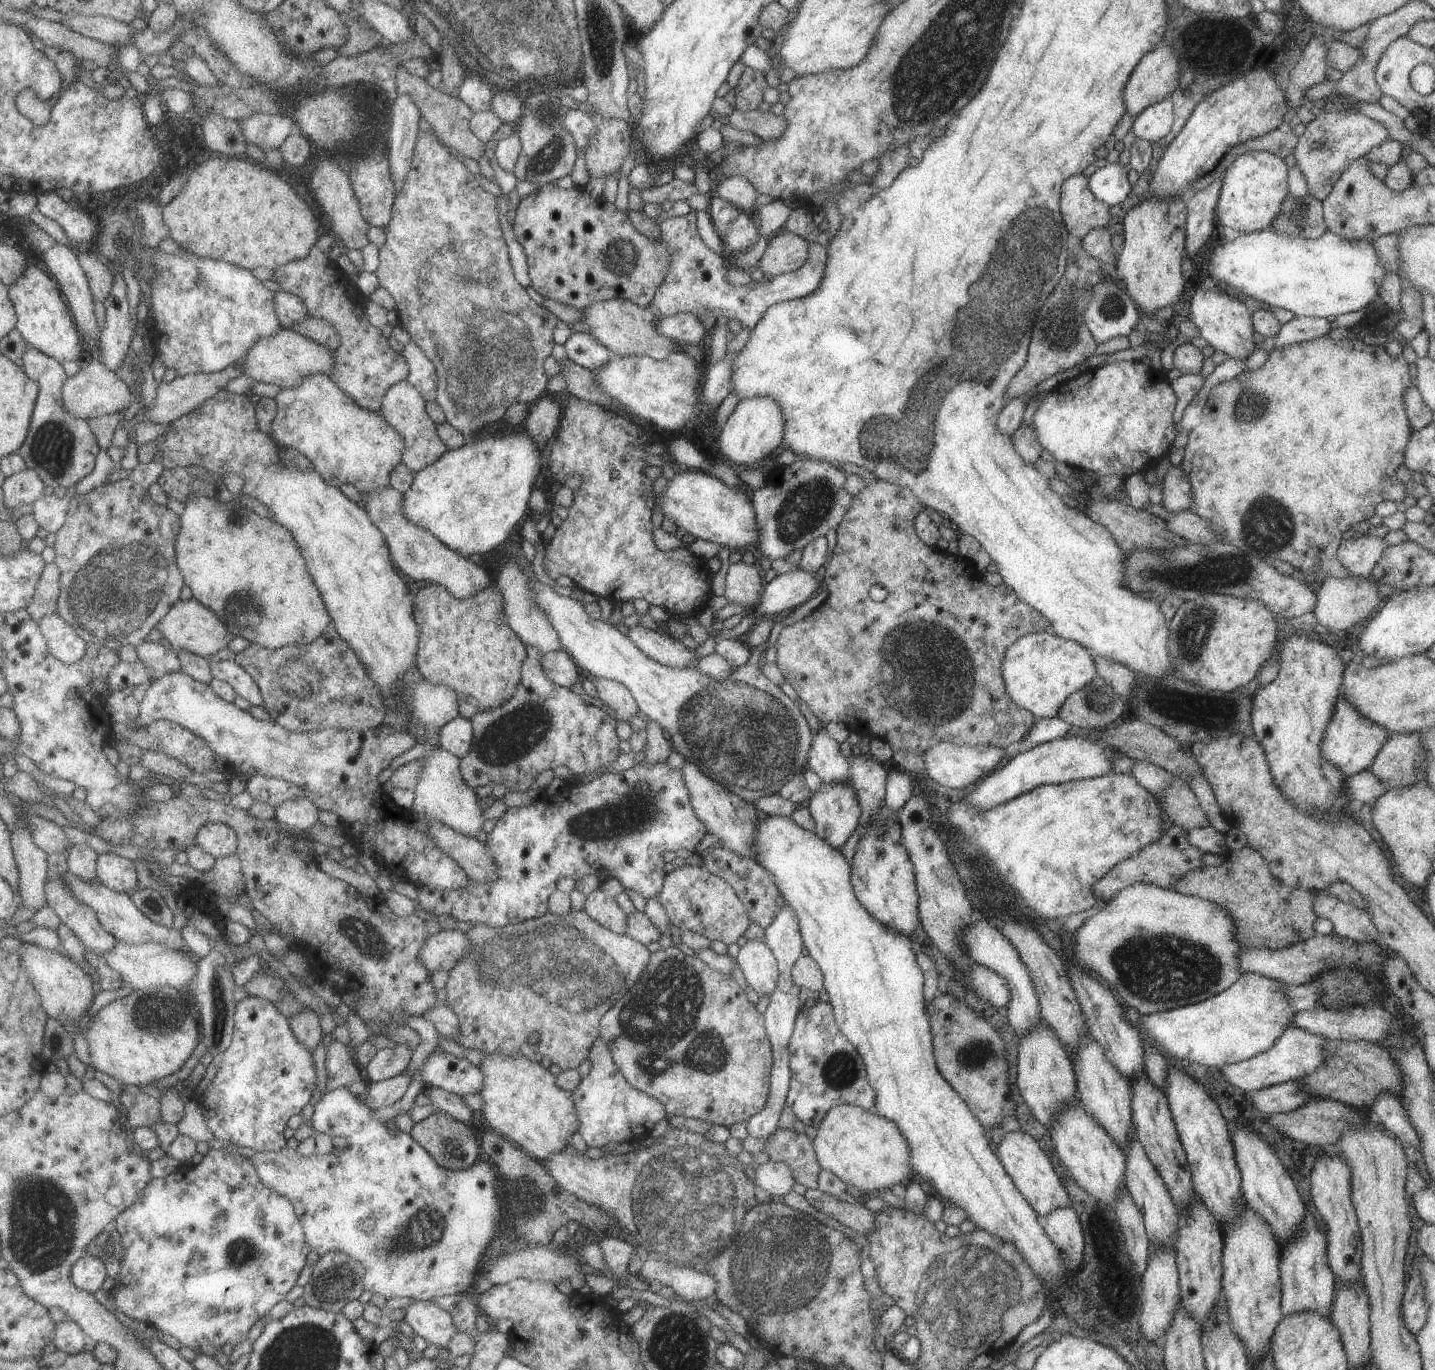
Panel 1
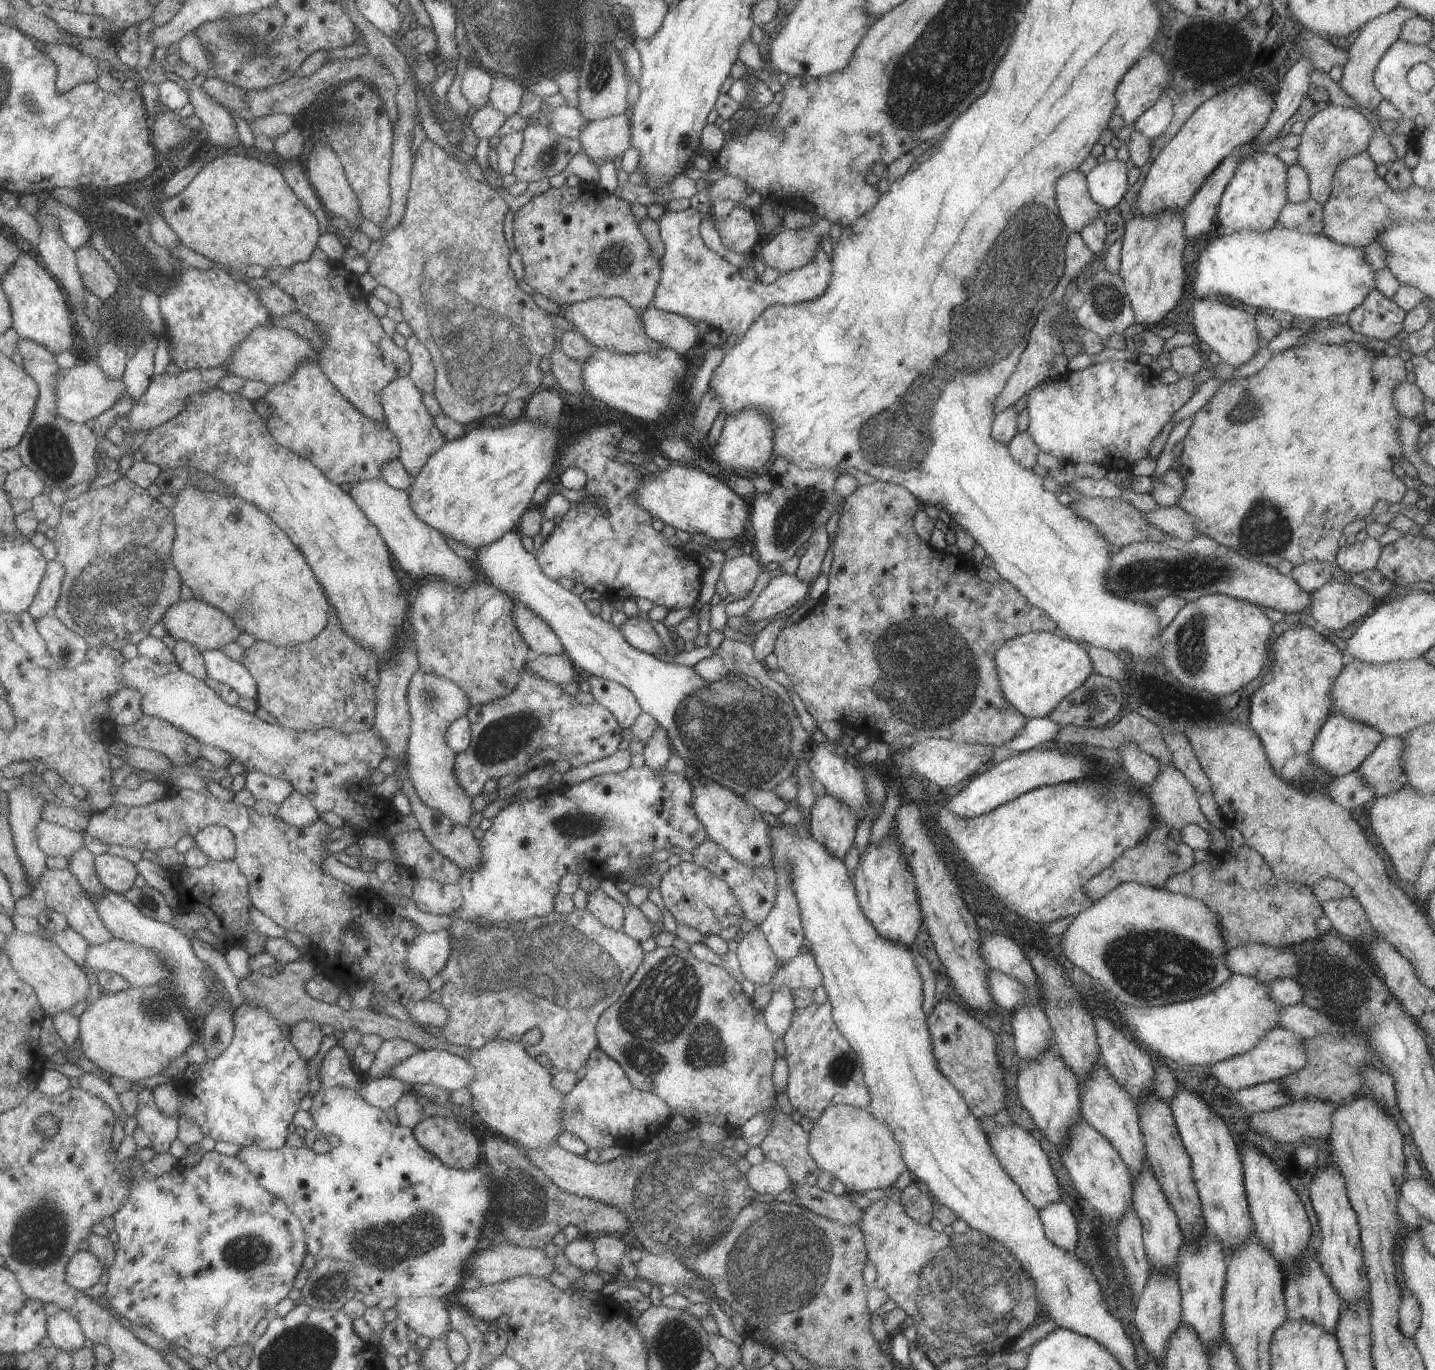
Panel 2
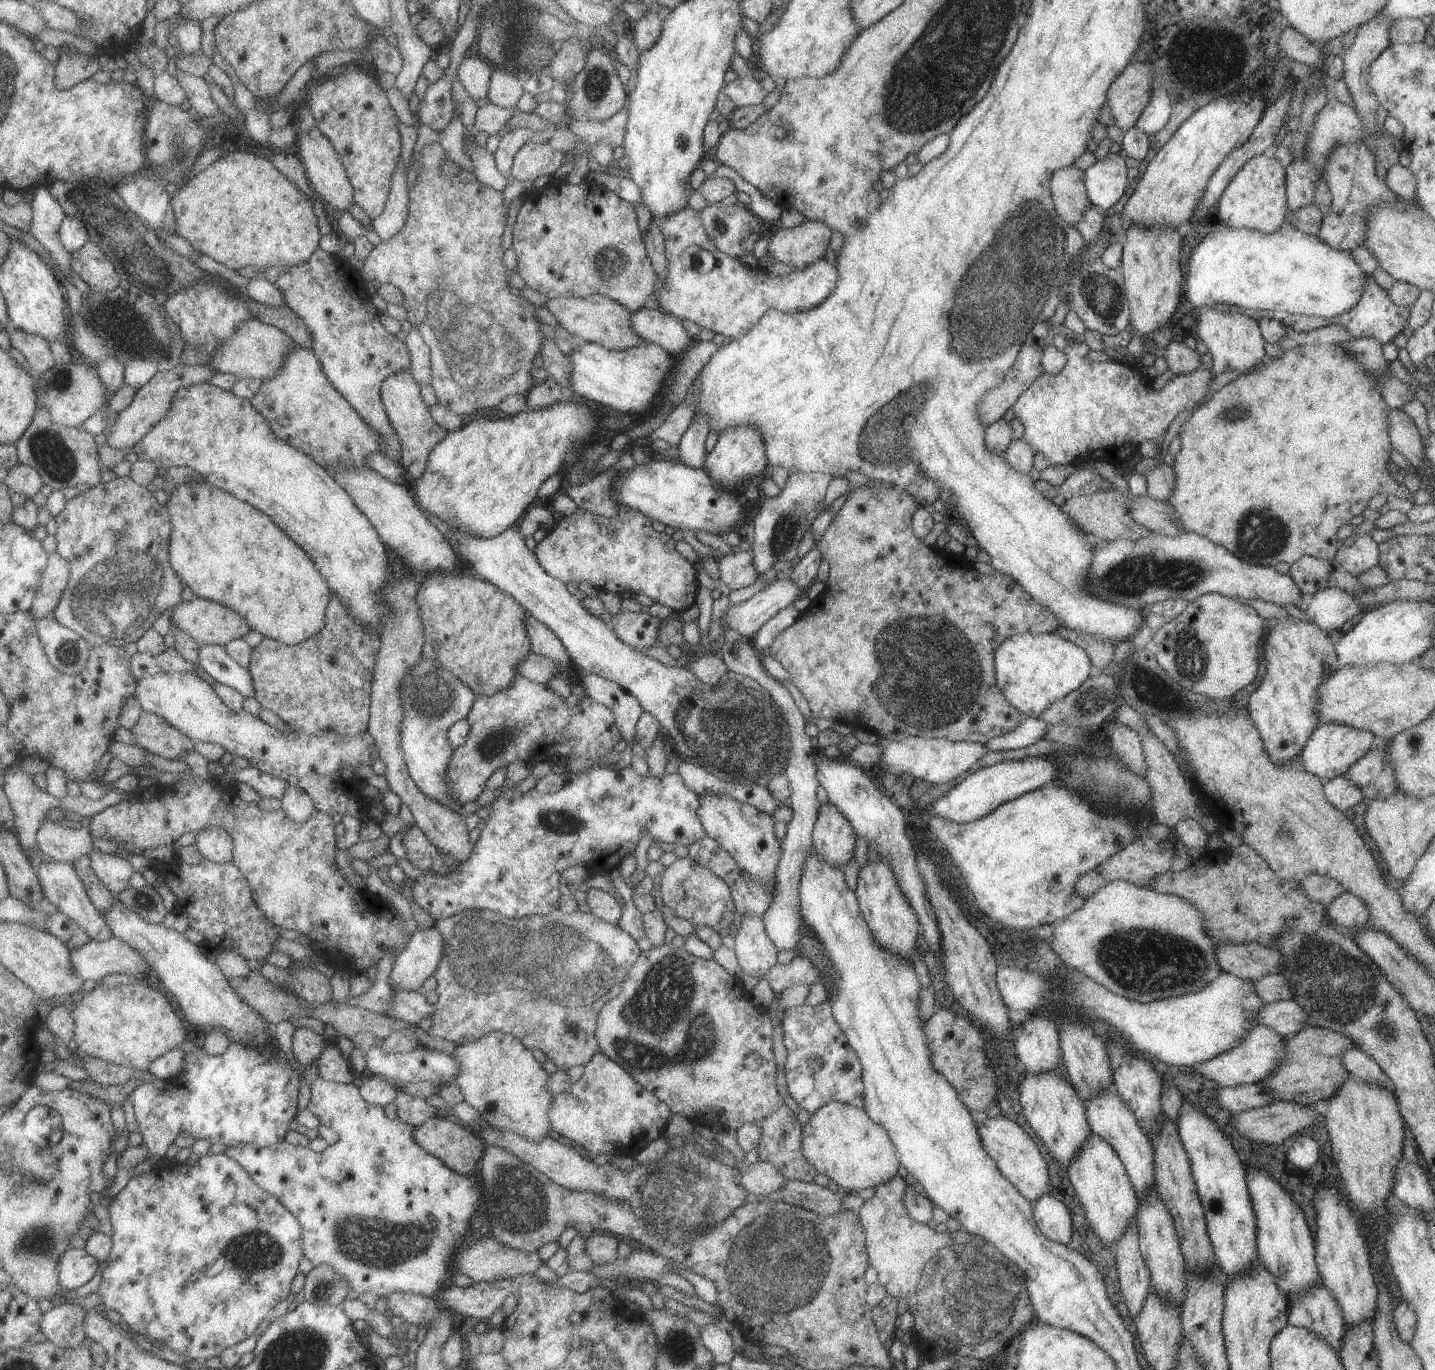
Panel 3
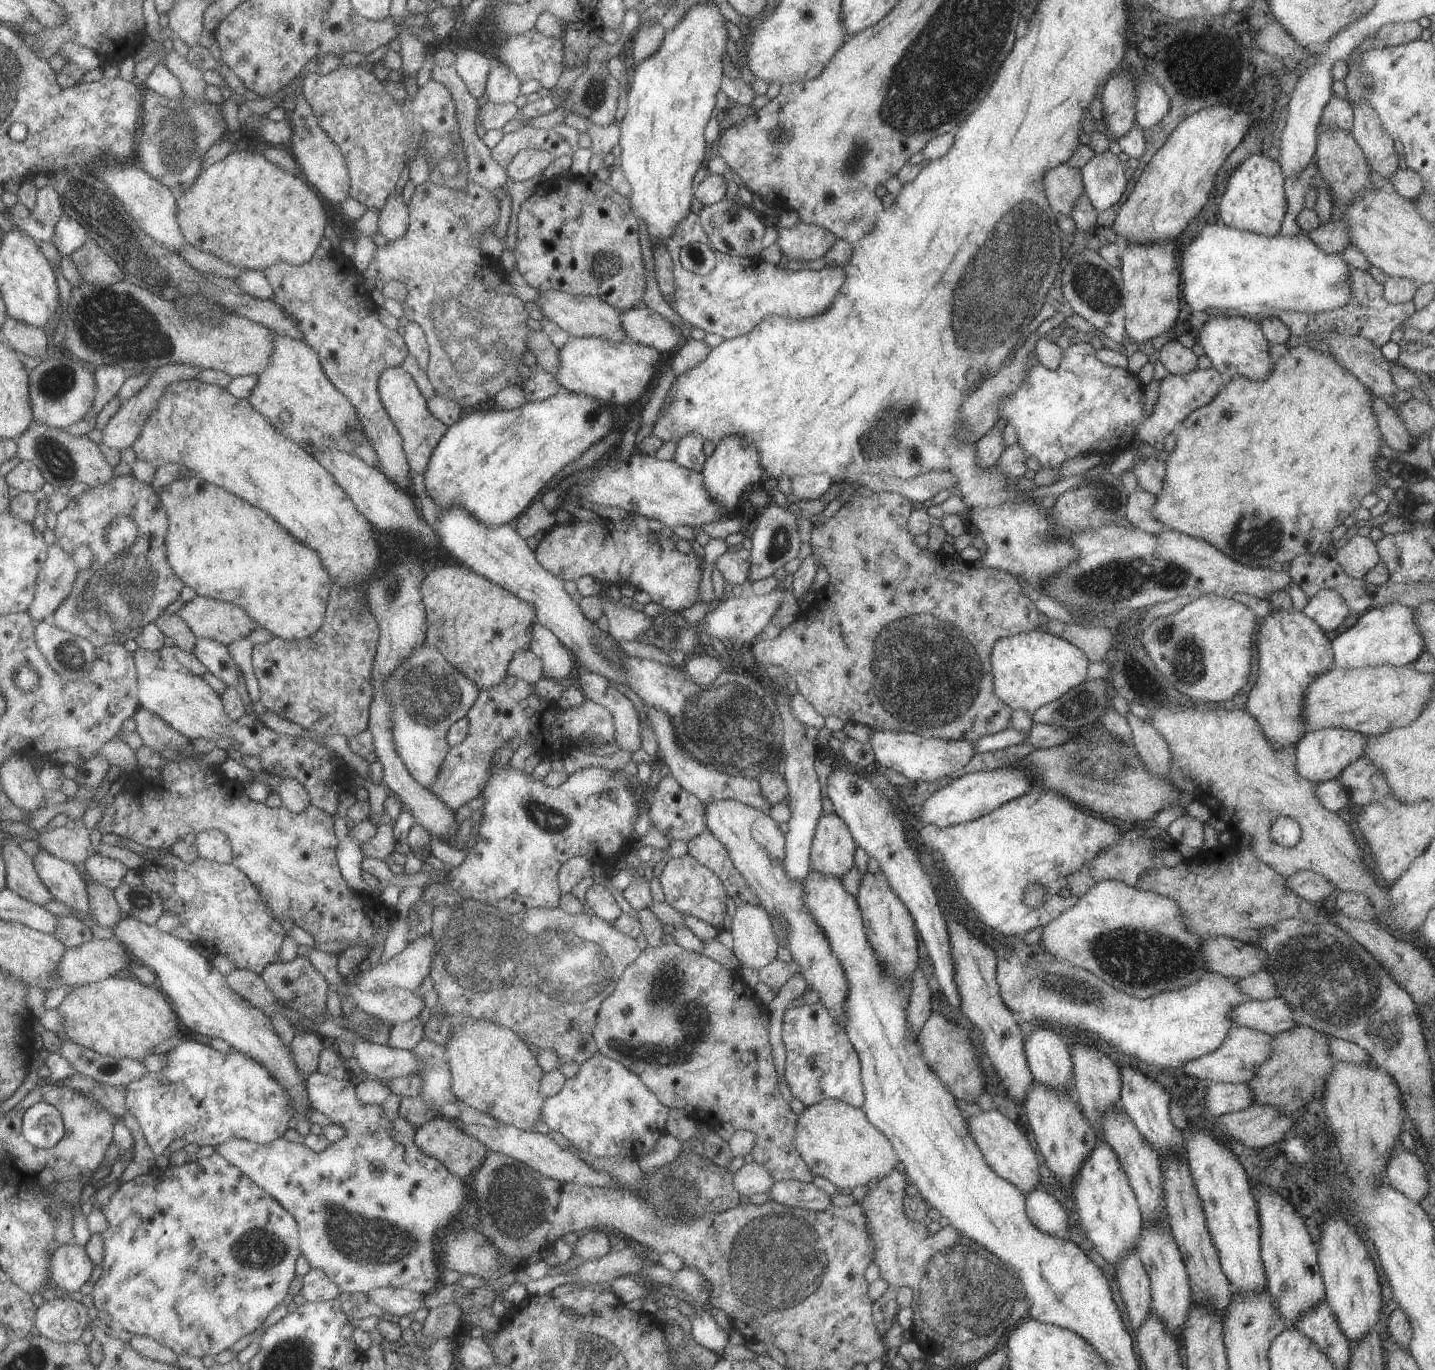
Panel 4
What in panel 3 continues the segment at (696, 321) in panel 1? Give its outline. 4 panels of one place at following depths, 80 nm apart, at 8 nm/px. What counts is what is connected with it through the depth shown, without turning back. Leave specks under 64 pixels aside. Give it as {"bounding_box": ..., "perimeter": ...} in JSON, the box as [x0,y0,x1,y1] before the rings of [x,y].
{"bounding_box":[631,307,692,356],"perimeter":[[[642,307],[633,312],[631,323],[636,334],[646,343],[665,348],[669,353],[682,356],[692,345],[692,337],[673,314]]]}

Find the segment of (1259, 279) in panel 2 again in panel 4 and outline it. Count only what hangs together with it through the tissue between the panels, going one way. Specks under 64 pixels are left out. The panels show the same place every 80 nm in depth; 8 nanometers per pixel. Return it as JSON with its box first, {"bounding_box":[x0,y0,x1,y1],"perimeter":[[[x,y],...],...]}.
{"bounding_box":[1178,221,1352,317],"perimeter":[[[1220,221],[1220,224],[1214,224],[1214,226],[1206,226],[1202,230],[1202,234],[1186,248],[1186,252],[1182,254],[1182,258],[1178,256],[1178,261],[1182,266],[1182,290],[1184,290],[1184,298],[1188,306],[1192,310],[1198,310],[1198,312],[1216,312],[1220,314],[1239,314],[1243,317],[1254,317],[1256,314],[1262,314],[1262,312],[1277,312],[1277,311],[1295,311],[1302,313],[1310,312],[1327,312],[1328,310],[1335,310],[1336,308],[1342,308],[1347,306],[1350,302],[1350,296],[1352,296],[1352,290],[1349,289],[1348,276],[1350,276],[1350,265],[1342,258],[1342,253],[1326,254],[1322,252],[1310,238],[1308,233],[1303,231],[1300,234],[1294,234],[1294,236],[1278,235],[1274,237],[1266,237],[1250,231],[1244,231],[1240,229],[1229,228]]]}

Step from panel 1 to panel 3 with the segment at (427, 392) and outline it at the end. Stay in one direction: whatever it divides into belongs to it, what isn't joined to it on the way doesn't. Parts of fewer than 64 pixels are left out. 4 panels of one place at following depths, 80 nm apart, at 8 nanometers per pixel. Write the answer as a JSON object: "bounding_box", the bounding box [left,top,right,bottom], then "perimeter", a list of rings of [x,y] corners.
{"bounding_box":[405,327,432,386],"perimeter":[[[412,327],[408,332],[405,344],[411,357],[411,369],[409,372],[418,385],[426,384],[428,386],[428,384],[432,383],[431,351],[428,344],[424,342],[424,338],[422,338],[418,328]]]}

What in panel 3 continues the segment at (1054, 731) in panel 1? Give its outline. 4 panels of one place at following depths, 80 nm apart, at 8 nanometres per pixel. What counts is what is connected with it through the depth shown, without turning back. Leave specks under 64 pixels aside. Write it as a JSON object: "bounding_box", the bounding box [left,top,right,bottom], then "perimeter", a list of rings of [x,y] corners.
{"bounding_box":[986,717,1049,752],"perimeter":[[[1025,717],[1016,730],[991,738],[986,746],[989,750],[996,752],[1026,748],[1044,739],[1049,726],[1040,717]]]}

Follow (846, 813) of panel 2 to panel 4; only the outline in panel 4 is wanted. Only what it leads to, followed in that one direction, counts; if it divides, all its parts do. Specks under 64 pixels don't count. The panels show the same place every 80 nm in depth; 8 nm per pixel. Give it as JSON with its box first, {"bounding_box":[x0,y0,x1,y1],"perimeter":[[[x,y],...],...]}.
{"bounding_box":[810,813,856,878],"perimeter":[[[823,813],[813,837],[810,870],[842,878],[855,866],[856,850],[856,842],[844,820],[835,813]]]}

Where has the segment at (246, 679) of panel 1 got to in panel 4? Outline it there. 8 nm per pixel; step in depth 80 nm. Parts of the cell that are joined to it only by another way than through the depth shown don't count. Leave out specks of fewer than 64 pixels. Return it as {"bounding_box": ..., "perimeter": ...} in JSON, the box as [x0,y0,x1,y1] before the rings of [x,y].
{"bounding_box":[193,638,242,687],"perimeter":[[[197,638],[193,653],[208,672],[230,687],[242,684],[242,672],[228,651],[228,646],[208,638]]]}

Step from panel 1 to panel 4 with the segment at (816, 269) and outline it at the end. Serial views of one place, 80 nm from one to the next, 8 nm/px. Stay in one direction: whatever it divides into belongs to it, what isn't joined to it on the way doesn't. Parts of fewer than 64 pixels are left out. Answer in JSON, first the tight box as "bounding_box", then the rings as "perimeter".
{"bounding_box":[666,211,846,340],"perimeter":[[[691,211],[684,220],[680,220],[678,228],[674,228],[672,236],[666,240],[676,284],[669,304],[685,323],[706,333],[721,336],[724,340],[750,333],[754,326],[770,316],[784,316],[794,320],[820,316],[828,308],[832,308],[832,300],[838,296],[838,290],[846,280],[843,268],[834,264],[828,264],[822,270],[782,270],[778,264],[768,264],[760,256],[731,256],[715,250],[714,270],[706,275],[696,275],[685,270],[680,261],[682,248],[694,242],[711,245],[699,214]]]}

